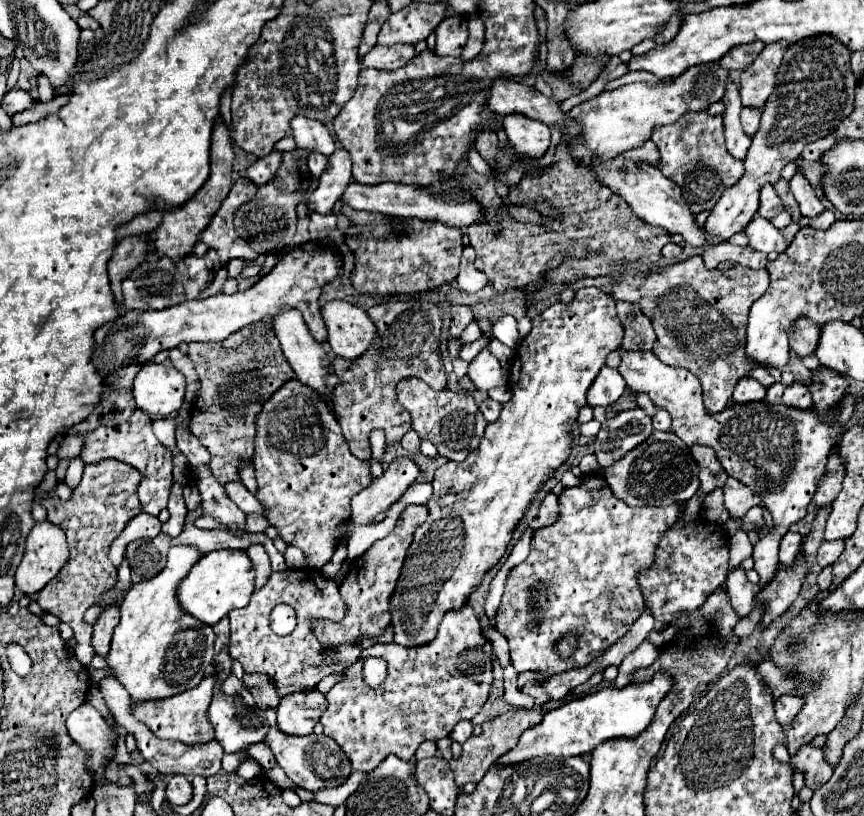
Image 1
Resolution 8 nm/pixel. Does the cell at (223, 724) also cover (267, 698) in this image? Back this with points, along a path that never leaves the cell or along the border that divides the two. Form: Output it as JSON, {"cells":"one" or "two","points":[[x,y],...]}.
{"cells":"two","points":[[243,682],[243,685],[250,691],[250,694],[252,694],[252,696],[254,697],[256,706],[258,706],[258,708],[261,708],[264,711]]}

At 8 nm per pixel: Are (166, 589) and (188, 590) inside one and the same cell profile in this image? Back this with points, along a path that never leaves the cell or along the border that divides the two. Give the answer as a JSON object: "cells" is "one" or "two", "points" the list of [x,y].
{"cells":"two","points":[[202,554],[200,561],[193,565],[192,571],[178,586],[177,599],[180,601],[181,607],[189,615],[201,620],[201,623],[213,627]]}

